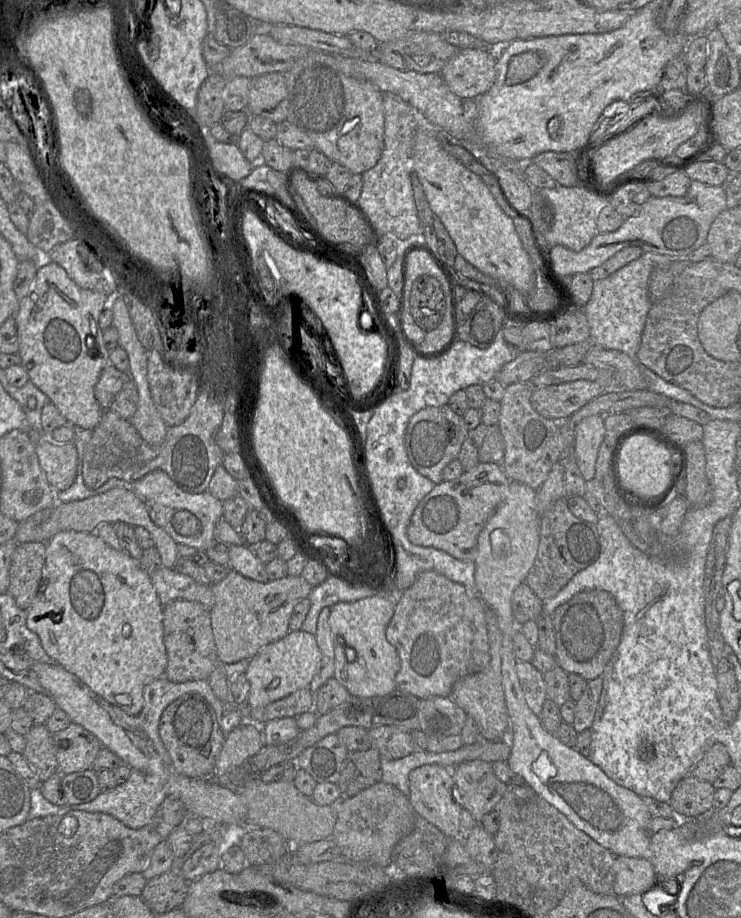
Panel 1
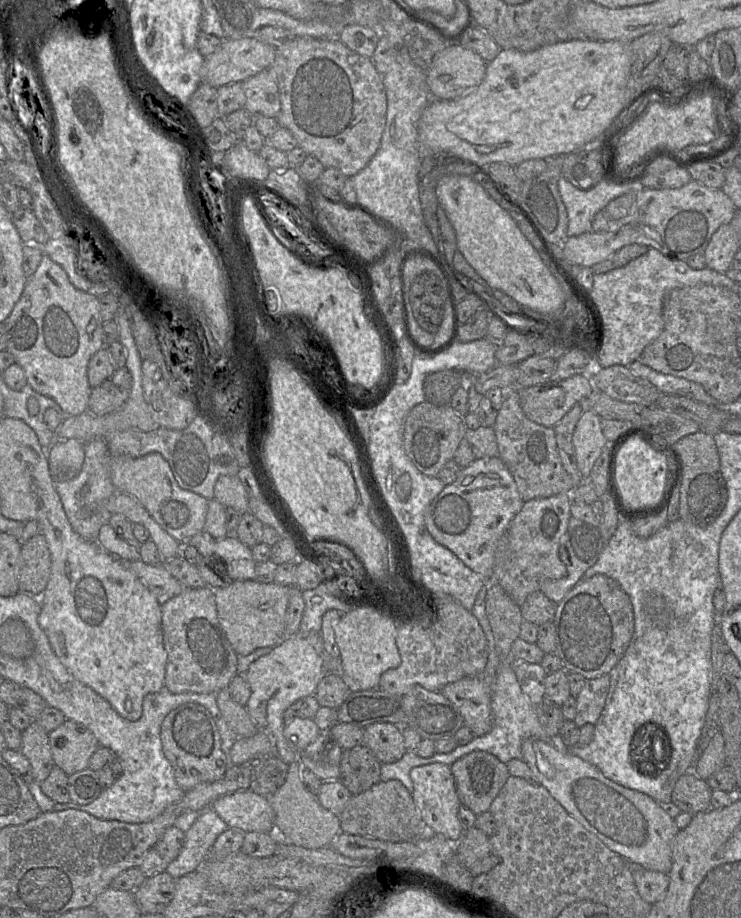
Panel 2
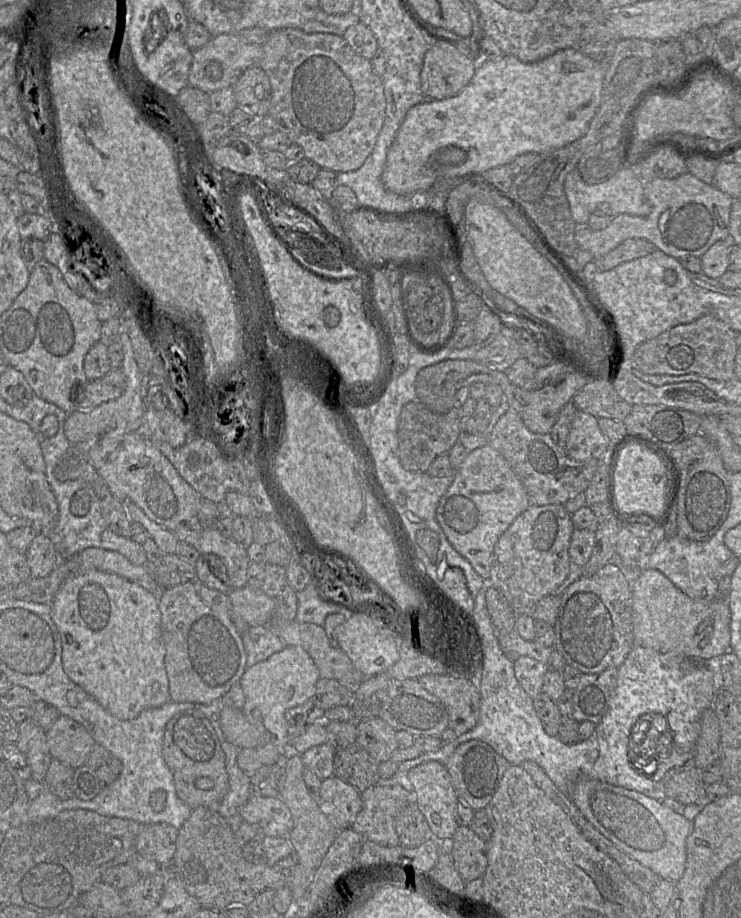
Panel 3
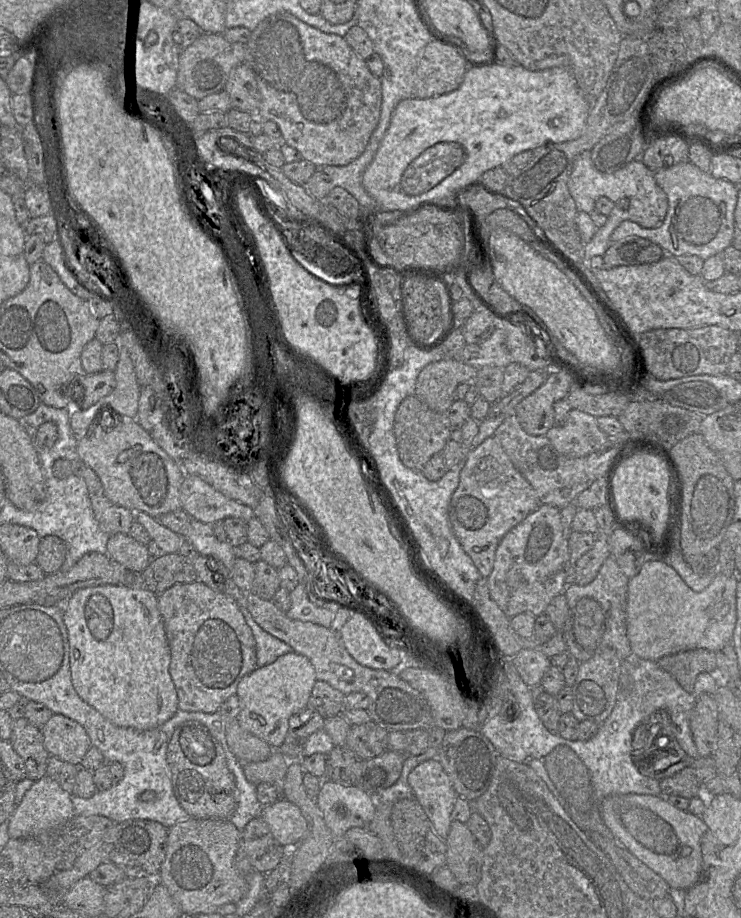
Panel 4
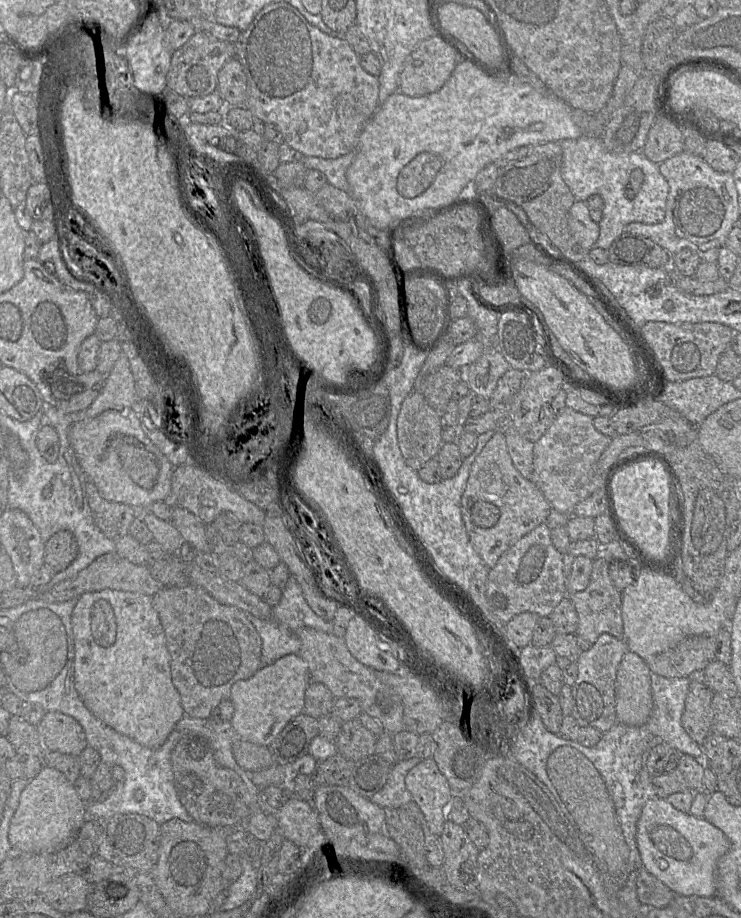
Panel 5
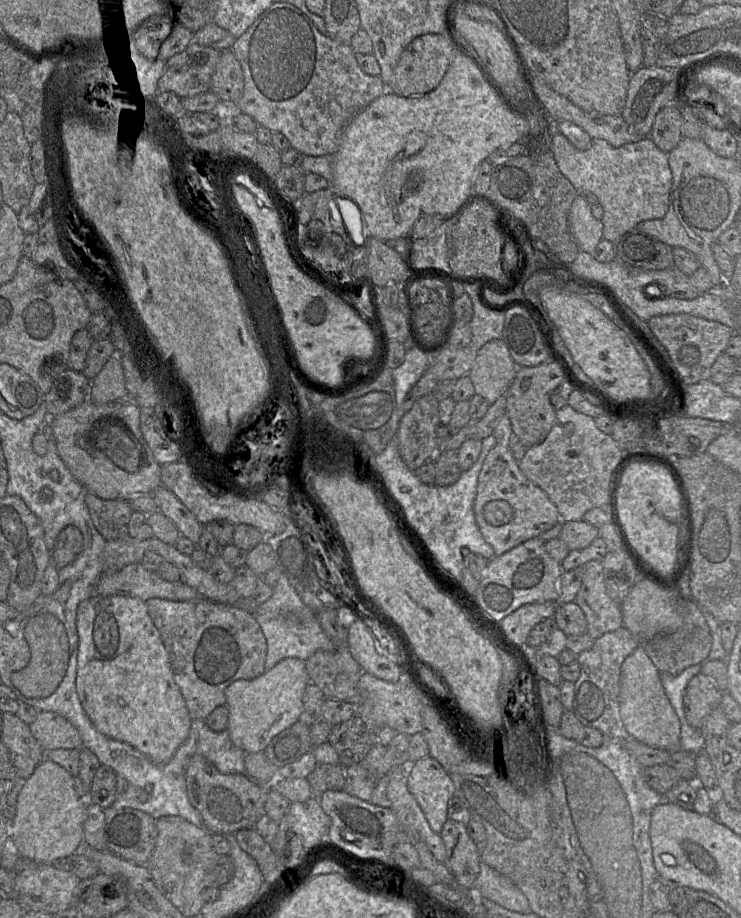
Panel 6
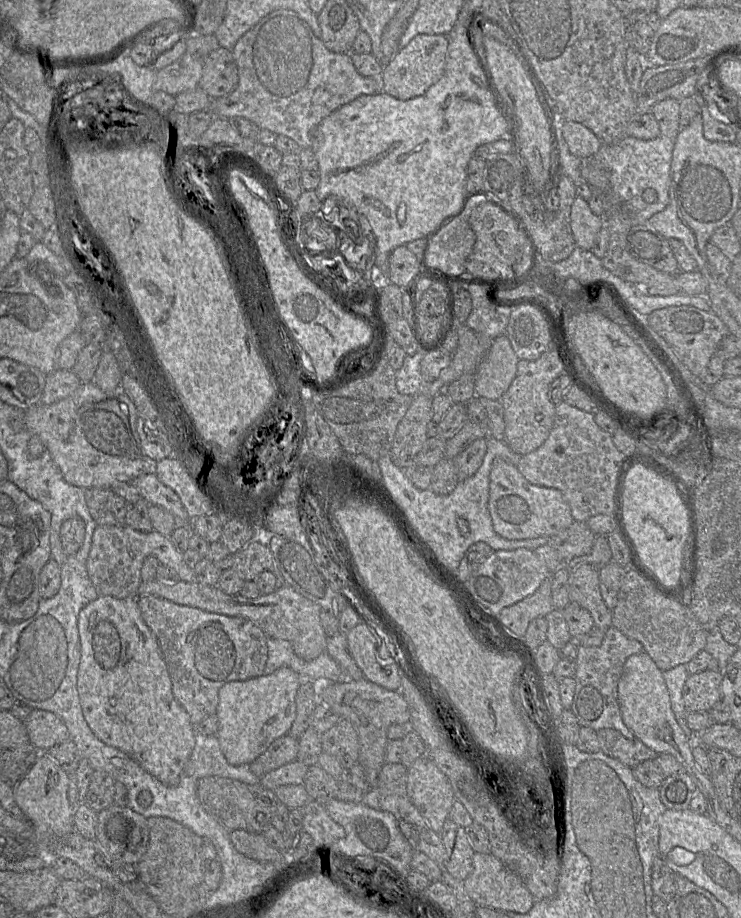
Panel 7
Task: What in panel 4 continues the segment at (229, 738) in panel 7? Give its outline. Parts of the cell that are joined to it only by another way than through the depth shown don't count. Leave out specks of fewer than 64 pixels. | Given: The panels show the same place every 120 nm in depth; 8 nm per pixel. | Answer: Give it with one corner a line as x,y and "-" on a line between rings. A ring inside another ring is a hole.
294,651
286,653
273,663
256,668
240,680
236,694
240,699
241,711
236,719
244,729
267,742
273,749
278,749
288,732
289,718
308,706
316,681
315,670
308,658

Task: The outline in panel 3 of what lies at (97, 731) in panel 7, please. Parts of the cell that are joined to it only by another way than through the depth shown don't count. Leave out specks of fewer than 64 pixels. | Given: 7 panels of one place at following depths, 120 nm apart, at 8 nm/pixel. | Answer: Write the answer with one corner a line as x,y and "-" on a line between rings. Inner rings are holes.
92,569
68,577
50,606
51,617
61,639
65,673
111,715
120,720
133,720
143,710
171,701
158,595
116,574

